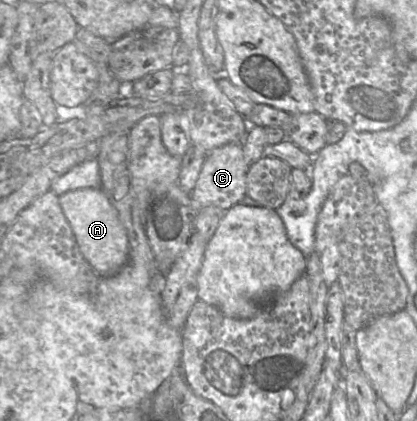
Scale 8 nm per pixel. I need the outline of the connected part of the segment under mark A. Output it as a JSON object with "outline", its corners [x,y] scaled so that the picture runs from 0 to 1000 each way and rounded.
{"outline":[[[242,442],[161,454],[141,466],[141,482],[170,537],[197,606],[230,648],[240,656],[266,656],[290,641],[309,615],[307,558],[288,523],[283,501],[261,477]]]}

